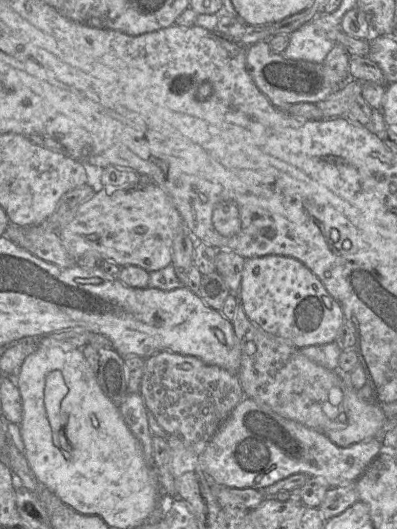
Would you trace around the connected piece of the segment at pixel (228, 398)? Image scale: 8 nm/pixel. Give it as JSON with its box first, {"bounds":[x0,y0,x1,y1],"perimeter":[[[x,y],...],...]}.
{"bounds":[140,351,245,456],"perimeter":[[[161,351],[145,359],[140,394],[159,426],[168,435],[180,437],[199,456],[232,410],[245,397],[235,373],[209,365],[195,356],[169,351]]]}

